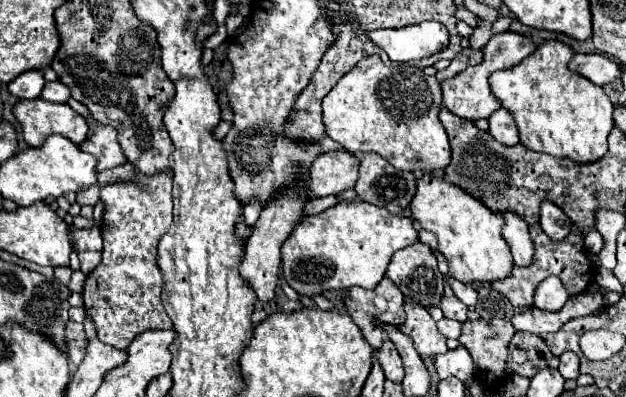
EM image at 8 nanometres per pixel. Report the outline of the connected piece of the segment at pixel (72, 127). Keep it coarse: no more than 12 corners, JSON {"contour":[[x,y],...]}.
{"contour":[[18,101],[16,119],[30,147],[48,135],[80,145],[88,123],[68,103]]}

